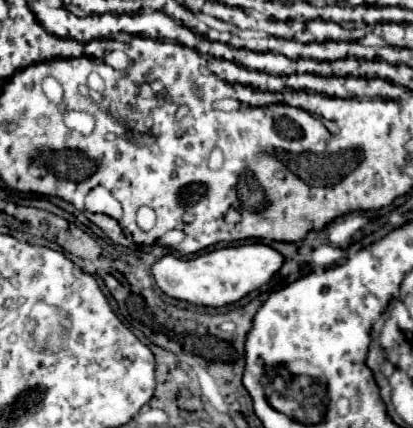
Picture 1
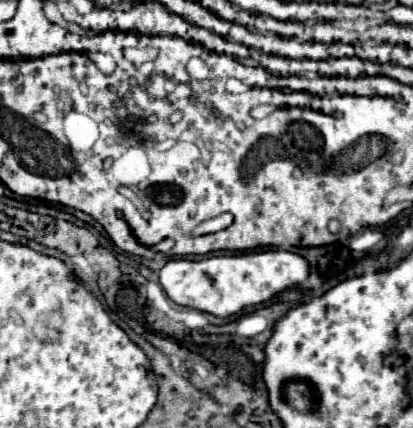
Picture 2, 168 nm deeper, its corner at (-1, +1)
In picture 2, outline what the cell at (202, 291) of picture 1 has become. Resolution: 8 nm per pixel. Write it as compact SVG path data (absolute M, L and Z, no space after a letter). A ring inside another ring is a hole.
M264 250L240 256L210 256L204 260L170 260L158 276L162 288L176 304L228 318L248 306L268 302L288 288L300 286L310 276L310 264L294 252Z

